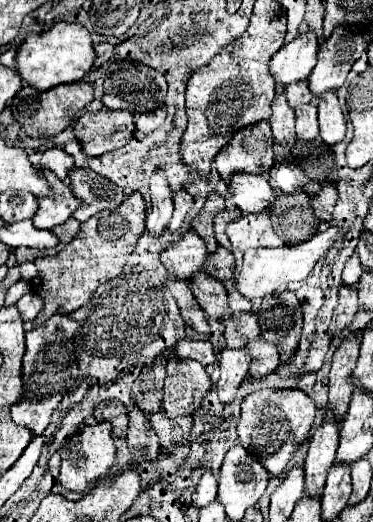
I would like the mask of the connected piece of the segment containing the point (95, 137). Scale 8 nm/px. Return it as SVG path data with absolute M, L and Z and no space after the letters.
M99 110L83 114L75 124L75 136L87 156L103 156L125 146L135 132L133 112Z

